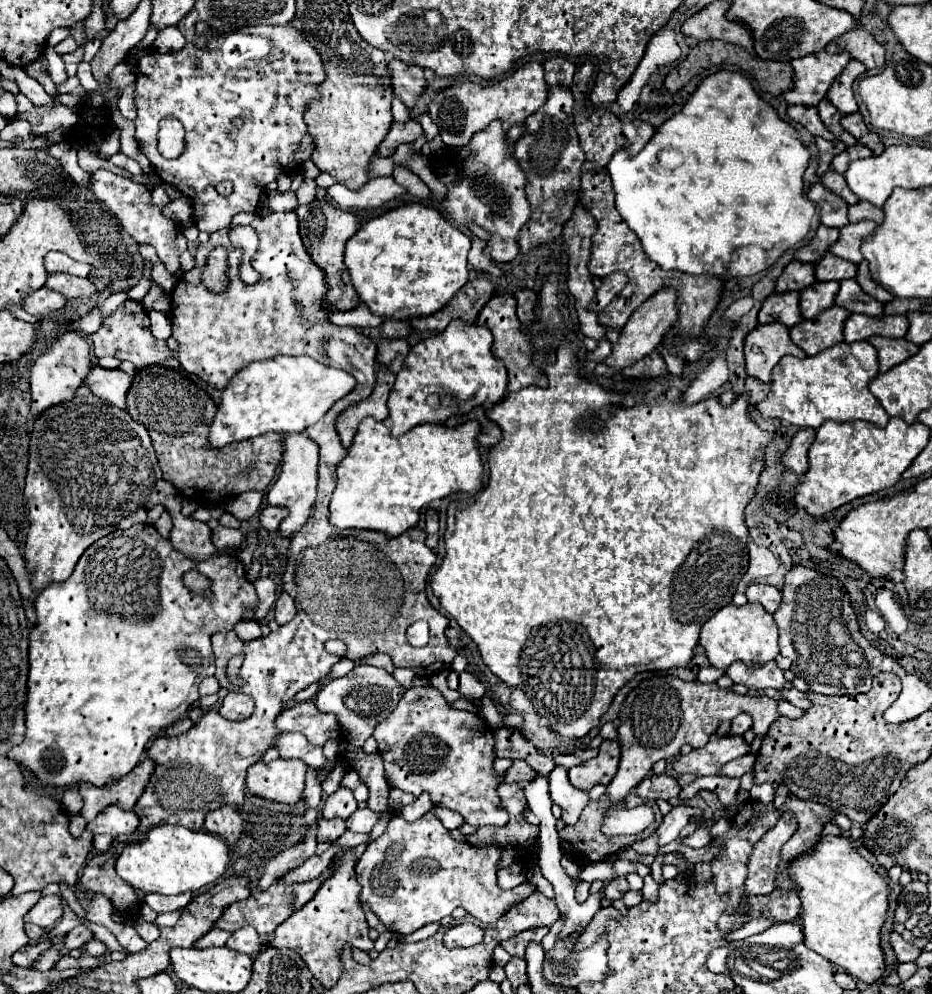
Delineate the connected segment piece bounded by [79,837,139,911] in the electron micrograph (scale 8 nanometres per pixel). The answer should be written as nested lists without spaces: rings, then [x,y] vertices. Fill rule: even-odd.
[[[119,837],[113,839],[109,851],[105,851],[101,855],[95,855],[89,861],[89,867],[85,865],[83,877],[79,879],[79,887],[109,897],[113,907],[117,907],[121,911],[127,911],[127,909],[133,911],[133,907],[137,905],[139,897],[115,873],[115,859],[117,859],[117,855],[119,855]]]

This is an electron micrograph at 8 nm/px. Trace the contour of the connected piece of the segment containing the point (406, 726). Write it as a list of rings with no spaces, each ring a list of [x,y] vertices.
[[[413,687],[409,689],[395,711],[377,725],[373,733],[379,753],[383,755],[385,761],[385,775],[389,779],[391,787],[403,789],[407,793],[419,795],[421,791],[427,791],[431,795],[433,805],[447,807],[451,811],[457,811],[463,815],[465,823],[483,827],[483,825],[497,825],[503,827],[509,823],[509,815],[499,809],[499,797],[497,797],[497,787],[503,783],[505,773],[497,775],[493,771],[493,729],[487,721],[483,721],[483,733],[481,733],[481,717],[475,713],[467,711],[457,711],[451,709],[445,697],[433,689],[433,687]]]

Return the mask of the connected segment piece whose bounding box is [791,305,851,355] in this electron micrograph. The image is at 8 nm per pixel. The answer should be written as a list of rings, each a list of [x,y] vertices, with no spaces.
[[[831,307],[815,319],[801,321],[791,329],[791,339],[807,355],[817,355],[823,349],[829,349],[843,341],[843,325],[851,313],[841,307]]]

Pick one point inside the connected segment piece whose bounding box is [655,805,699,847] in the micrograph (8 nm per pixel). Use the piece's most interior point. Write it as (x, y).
(669, 829)

